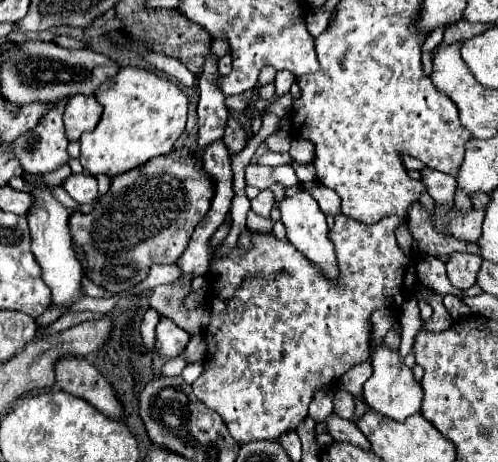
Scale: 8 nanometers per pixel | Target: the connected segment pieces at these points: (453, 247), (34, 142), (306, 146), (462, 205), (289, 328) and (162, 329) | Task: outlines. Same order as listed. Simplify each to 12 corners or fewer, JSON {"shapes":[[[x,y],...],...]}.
{"shapes":[[[419,201],[408,224],[419,251],[434,257],[480,253],[477,243],[445,237],[432,226]],[[53,103],[15,143],[25,173],[45,175],[67,163],[63,109]],[[301,137],[291,139],[291,157],[299,165],[313,161],[315,147]],[[456,189],[455,206],[462,214],[472,207],[471,200],[460,189]],[[395,215],[335,217],[341,285],[253,233],[209,277],[191,387],[277,439],[417,283]],[[163,317],[155,331],[155,351],[163,359],[181,355],[189,333]]]}

